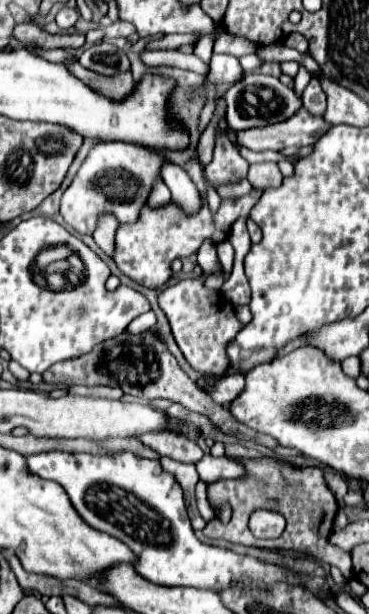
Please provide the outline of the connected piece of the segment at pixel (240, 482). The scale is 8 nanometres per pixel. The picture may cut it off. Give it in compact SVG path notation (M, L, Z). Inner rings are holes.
M243 459L241 461L249 475L243 479L221 479L207 487L209 501L213 505L229 503L233 509L233 517L227 525L223 525L219 519L213 519L203 529L205 537L209 539L225 539L229 543L241 543L241 545L253 545L253 547L275 547L275 549L293 549L293 551L305 551L327 565L339 567L345 579L353 577L351 571L351 555L335 545L329 543L329 533L333 525L333 517L337 513L337 501L333 493L329 491L323 471L313 467L293 467L293 465L279 465L273 459ZM257 507L275 509L285 515L287 527L281 537L277 539L257 539L247 527L249 513ZM325 509L329 509L329 517L325 517Z

